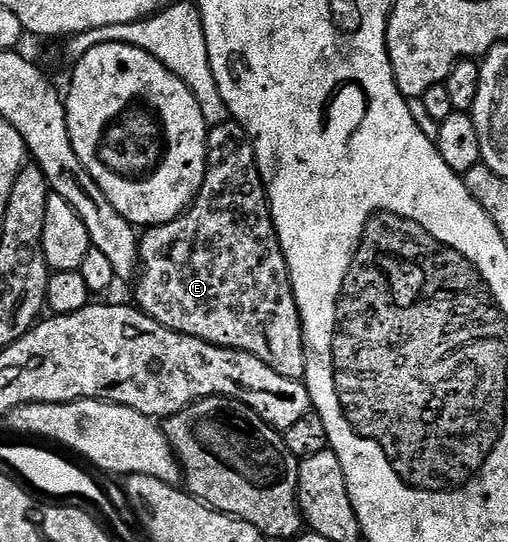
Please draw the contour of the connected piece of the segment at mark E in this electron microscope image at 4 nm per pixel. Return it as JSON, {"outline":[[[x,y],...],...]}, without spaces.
{"outline":[[[235,121],[220,123],[208,132],[208,164],[200,191],[188,210],[183,211],[176,219],[169,223],[159,223],[156,227],[147,228],[139,236],[139,262],[138,278],[136,283],[136,299],[140,310],[145,311],[155,323],[160,323],[166,329],[177,331],[190,337],[198,337],[202,341],[212,343],[216,347],[229,347],[235,351],[245,351],[258,361],[270,365],[282,377],[287,379],[303,380],[306,369],[306,357],[304,356],[304,325],[300,322],[300,314],[296,305],[296,298],[292,292],[292,278],[286,265],[286,257],[280,248],[280,242],[276,236],[276,226],[272,223],[272,211],[268,207],[268,192],[264,189],[264,182],[260,176],[260,170],[256,164],[256,154],[252,148],[252,142],[248,134],[242,130],[240,124]]]}

